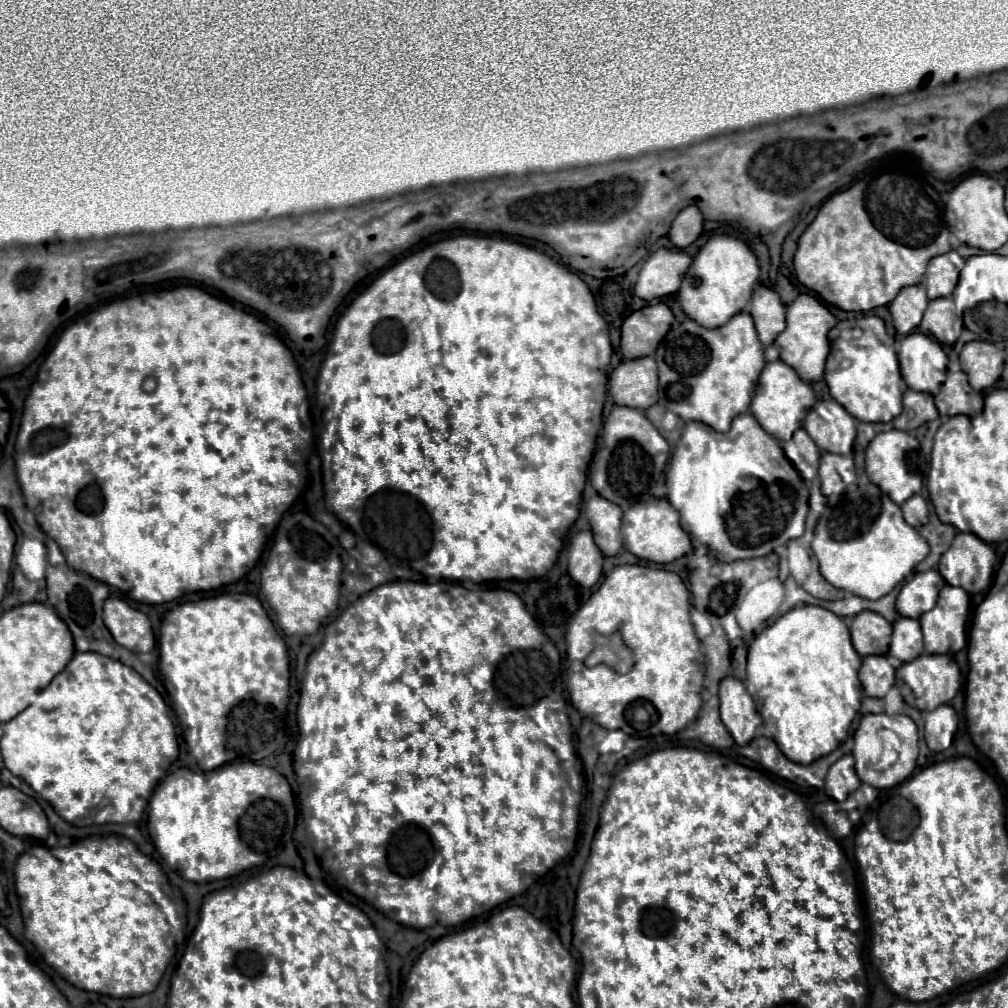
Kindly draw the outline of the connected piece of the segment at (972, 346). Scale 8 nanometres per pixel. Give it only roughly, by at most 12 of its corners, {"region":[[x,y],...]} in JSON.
{"region":[[983,340],[963,346],[959,360],[971,388],[999,380],[1005,350]]}

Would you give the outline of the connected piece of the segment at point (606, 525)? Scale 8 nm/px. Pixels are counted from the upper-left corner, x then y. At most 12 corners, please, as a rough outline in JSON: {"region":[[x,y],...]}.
{"region":[[605,498],[587,502],[595,544],[605,556],[621,546],[621,510]]}

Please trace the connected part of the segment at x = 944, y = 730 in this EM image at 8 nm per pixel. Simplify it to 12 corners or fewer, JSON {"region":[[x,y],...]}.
{"region":[[947,706],[927,712],[925,742],[941,752],[951,746],[957,714]]}

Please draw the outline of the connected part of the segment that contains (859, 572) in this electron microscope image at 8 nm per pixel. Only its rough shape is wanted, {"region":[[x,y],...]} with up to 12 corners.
{"region":[[887,494],[827,504],[811,550],[829,584],[879,600],[929,544]]}

